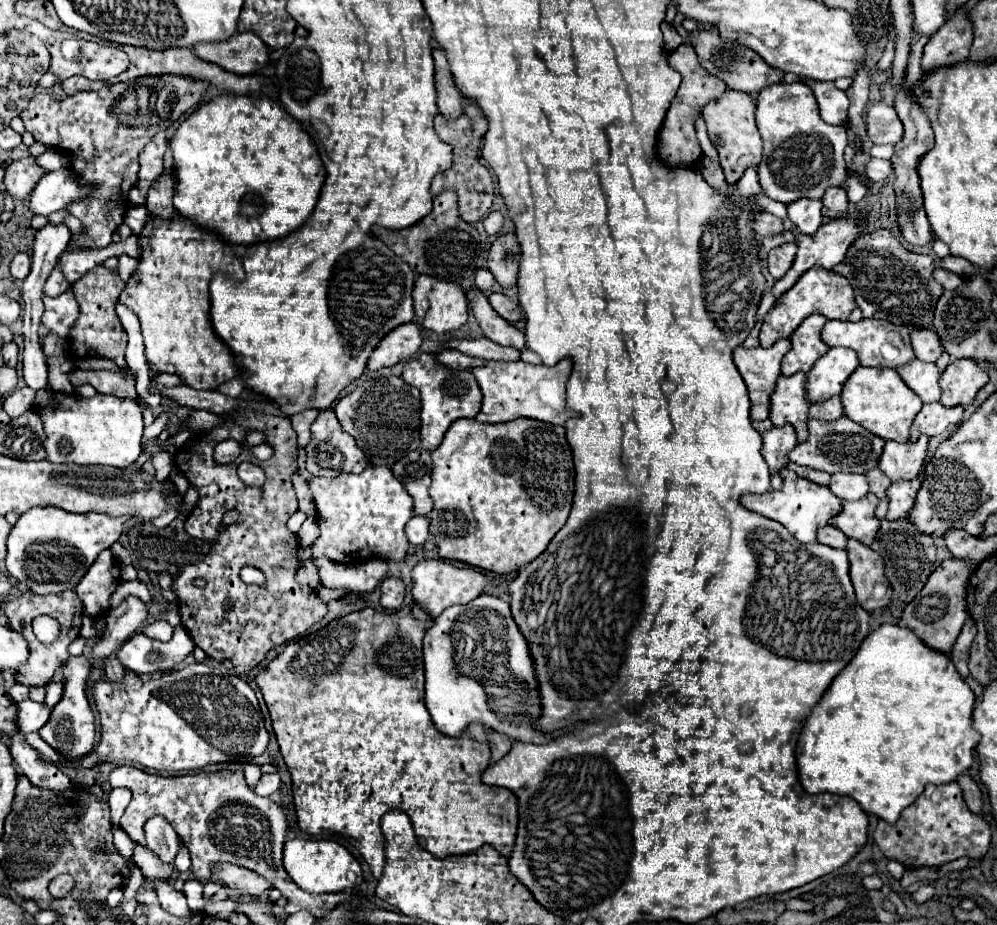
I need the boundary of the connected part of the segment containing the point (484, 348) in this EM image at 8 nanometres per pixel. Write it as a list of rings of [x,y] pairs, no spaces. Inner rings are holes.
[[[484,336],[476,340],[450,340],[448,348],[456,348],[464,354],[470,354],[474,358],[484,358],[484,360],[518,360],[520,358],[518,354],[514,354],[514,348],[492,344],[492,340]]]

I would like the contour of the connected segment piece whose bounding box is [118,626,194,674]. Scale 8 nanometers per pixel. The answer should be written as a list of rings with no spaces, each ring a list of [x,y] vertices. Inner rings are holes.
[[[184,626],[177,627],[179,644],[176,640],[156,644],[156,640],[148,638],[142,632],[136,632],[130,640],[126,640],[118,648],[118,660],[122,662],[124,668],[128,668],[136,674],[146,674],[146,672],[156,672],[156,670],[168,672],[178,662],[178,658],[176,658],[178,650],[186,650],[186,654],[190,654],[194,650],[194,642],[188,636],[188,632],[181,633],[185,631],[184,629]],[[156,648],[158,648],[158,654],[156,654]]]

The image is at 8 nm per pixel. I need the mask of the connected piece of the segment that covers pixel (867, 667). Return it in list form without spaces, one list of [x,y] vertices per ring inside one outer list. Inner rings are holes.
[[[882,624],[878,630],[870,632],[864,638],[864,644],[858,648],[852,662],[834,678],[834,682],[826,690],[824,698],[820,700],[820,704],[808,716],[808,720],[800,732],[798,746],[796,746],[796,762],[798,762],[800,782],[808,794],[830,792],[830,794],[840,794],[840,796],[852,796],[862,806],[864,812],[874,814],[874,816],[886,820],[888,824],[894,824],[900,818],[902,810],[908,808],[924,792],[926,784],[956,782],[958,776],[962,776],[966,770],[972,768],[974,750],[980,740],[980,734],[972,728],[972,708],[974,708],[974,692],[966,684],[966,680],[960,676],[960,672],[956,670],[956,666],[948,654],[926,646],[910,628],[902,628],[896,624]]]

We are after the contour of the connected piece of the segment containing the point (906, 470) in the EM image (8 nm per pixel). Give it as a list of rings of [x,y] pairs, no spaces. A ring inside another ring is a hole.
[[[920,436],[916,442],[904,442],[904,444],[888,440],[878,466],[892,482],[900,478],[904,480],[918,478],[918,474],[924,470],[928,440],[930,440],[928,436]]]

